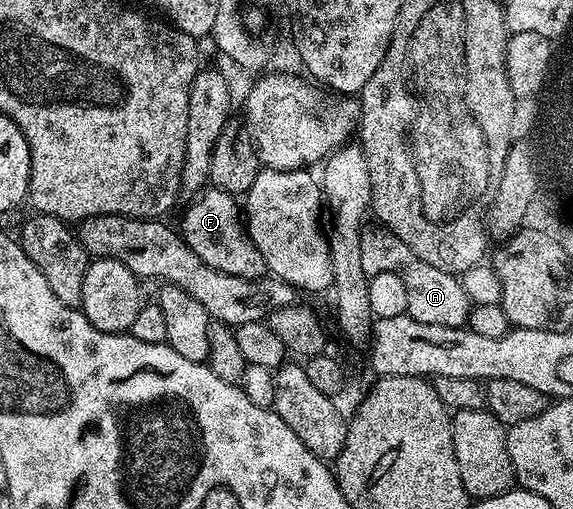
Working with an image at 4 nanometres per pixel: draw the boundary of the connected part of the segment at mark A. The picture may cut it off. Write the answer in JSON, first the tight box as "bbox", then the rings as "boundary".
{"bbox":[361,225,470,327],"boundary":[[[376,225],[373,231],[361,230],[362,261],[365,265],[382,264],[385,271],[397,271],[406,281],[406,297],[408,313],[414,321],[422,321],[426,325],[446,325],[462,327],[468,322],[470,304],[462,289],[459,278],[453,272],[434,269],[434,265],[426,265],[398,236],[383,226]]]}

